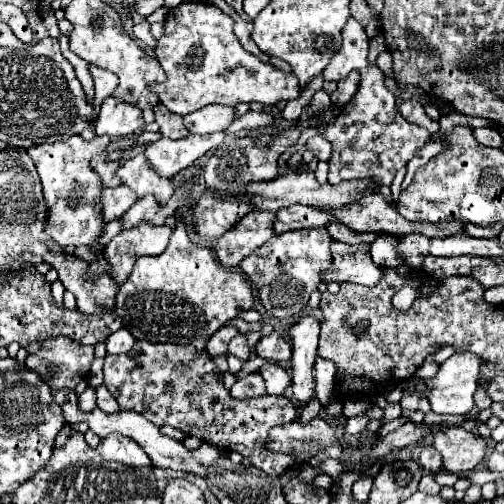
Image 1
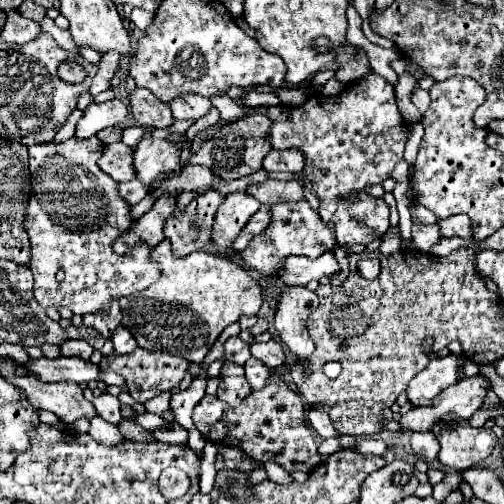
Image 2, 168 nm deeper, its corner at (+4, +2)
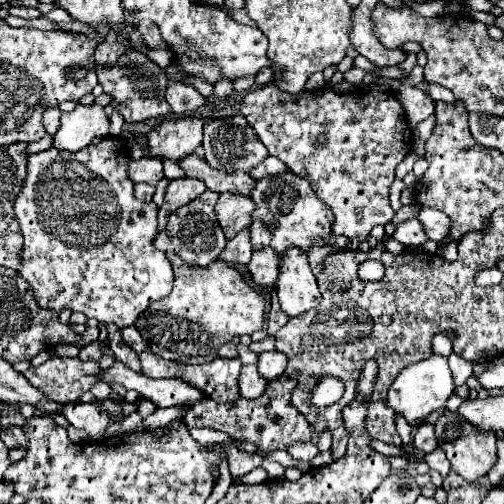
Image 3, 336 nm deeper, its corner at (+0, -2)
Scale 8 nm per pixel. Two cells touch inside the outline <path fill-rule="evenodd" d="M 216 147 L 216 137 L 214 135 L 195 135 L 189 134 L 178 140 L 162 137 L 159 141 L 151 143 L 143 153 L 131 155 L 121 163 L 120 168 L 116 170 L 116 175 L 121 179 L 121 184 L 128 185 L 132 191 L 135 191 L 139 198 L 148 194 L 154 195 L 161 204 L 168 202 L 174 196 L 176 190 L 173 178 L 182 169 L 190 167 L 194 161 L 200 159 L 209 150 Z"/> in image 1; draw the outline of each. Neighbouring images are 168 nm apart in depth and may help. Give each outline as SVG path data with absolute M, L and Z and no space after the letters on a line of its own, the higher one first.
M189 134L178 140L162 137L143 151L148 162L160 176L174 178L182 169L190 167L209 150L216 147L214 135Z
M144 153L125 159L116 170L116 175L121 179L121 184L128 185L139 198L152 194L161 204L168 202L177 188L173 178L155 172Z

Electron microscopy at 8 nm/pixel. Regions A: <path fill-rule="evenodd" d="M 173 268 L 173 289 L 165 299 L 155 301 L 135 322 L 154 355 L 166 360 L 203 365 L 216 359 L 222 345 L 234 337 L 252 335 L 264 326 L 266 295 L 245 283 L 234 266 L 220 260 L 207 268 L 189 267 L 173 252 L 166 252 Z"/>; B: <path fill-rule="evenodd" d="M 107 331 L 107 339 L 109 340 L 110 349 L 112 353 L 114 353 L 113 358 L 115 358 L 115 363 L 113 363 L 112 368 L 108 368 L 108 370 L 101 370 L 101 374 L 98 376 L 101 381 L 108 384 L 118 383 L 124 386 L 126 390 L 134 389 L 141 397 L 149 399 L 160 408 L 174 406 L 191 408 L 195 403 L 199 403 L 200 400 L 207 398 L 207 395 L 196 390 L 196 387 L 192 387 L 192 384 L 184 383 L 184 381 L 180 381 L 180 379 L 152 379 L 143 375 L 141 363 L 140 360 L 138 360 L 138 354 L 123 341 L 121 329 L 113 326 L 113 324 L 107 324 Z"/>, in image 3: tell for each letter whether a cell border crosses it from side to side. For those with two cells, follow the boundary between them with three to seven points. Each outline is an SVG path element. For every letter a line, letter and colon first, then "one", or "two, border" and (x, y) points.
A: one
B: two, border (115, 361), (119, 360), (129, 368), (142, 374)

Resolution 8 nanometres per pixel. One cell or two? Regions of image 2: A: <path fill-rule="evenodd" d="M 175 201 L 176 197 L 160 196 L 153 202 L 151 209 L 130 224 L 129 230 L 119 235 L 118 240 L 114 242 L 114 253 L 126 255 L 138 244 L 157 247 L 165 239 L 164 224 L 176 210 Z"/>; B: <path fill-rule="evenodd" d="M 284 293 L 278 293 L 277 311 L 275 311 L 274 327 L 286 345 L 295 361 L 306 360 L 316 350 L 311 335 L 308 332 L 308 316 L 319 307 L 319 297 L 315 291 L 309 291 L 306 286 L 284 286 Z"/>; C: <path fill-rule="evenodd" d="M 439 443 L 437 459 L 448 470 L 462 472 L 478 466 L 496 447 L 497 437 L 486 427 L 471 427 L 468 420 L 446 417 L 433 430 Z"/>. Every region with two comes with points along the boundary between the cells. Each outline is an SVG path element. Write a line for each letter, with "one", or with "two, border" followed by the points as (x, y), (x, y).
A: one
B: one
C: one

